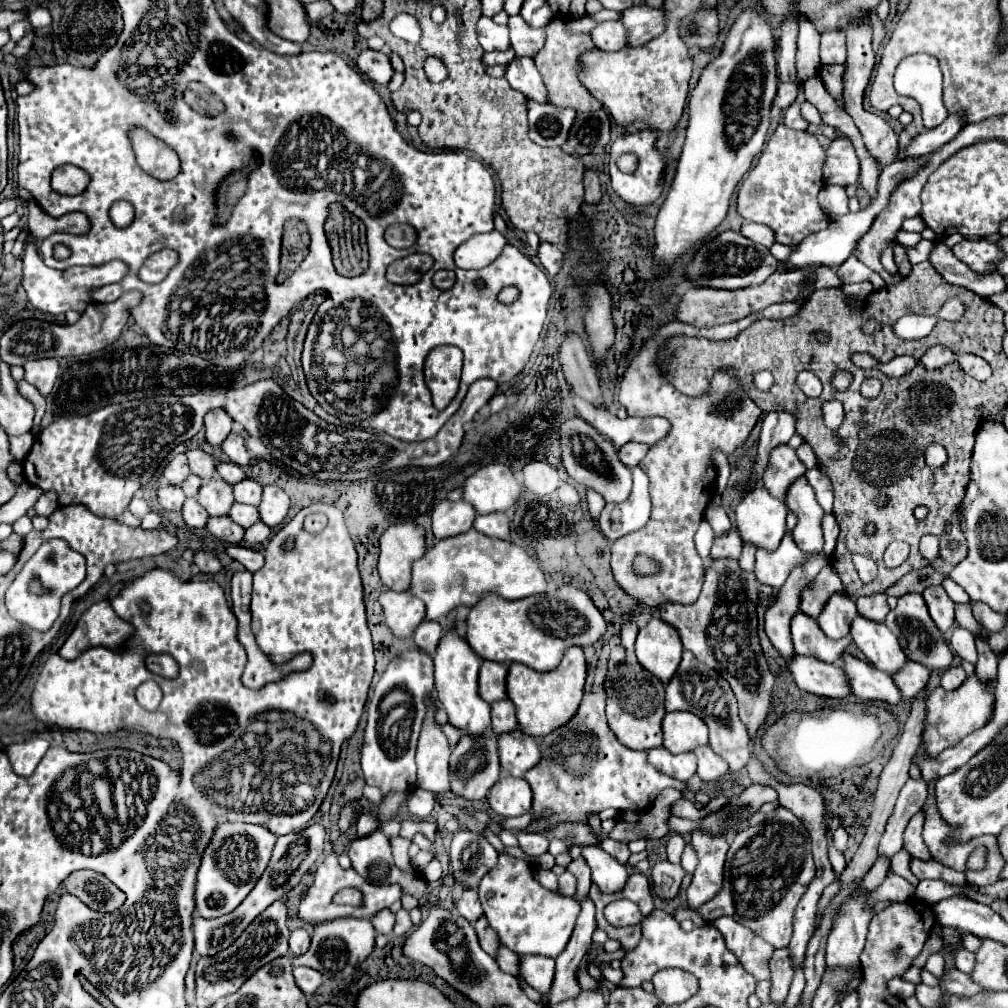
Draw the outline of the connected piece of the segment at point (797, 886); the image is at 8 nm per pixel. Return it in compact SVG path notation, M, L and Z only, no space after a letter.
M764 821L740 831L726 857L724 887L722 891L704 903L698 913L706 921L728 915L738 923L752 929L774 947L788 947L792 937L792 915L800 895L808 889L808 883L816 875L812 859L812 845L808 831L798 823L782 825L780 821Z

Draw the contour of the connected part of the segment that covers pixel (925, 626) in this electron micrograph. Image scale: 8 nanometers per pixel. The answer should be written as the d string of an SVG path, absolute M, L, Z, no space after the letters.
M912 593L912 595L900 597L896 609L892 609L886 617L886 627L898 637L900 647L910 661L924 663L924 667L928 667L930 671L940 671L940 673L944 673L948 667L954 665L954 653L948 647L946 639L940 633L940 629L936 627L936 623L932 621L932 617L928 615L928 607L926 607L922 595Z

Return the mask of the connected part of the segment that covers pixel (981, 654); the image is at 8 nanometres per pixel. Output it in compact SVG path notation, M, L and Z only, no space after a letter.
M984 637L976 639L976 647L978 647L978 663L976 663L976 675L980 675L980 679L984 679L984 683L994 683L996 681L996 667L998 667L998 659L992 653L992 649L988 647Z

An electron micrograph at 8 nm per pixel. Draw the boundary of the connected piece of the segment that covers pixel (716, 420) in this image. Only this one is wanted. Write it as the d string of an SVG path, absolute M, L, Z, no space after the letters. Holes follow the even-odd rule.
M804 283L804 299L796 299L790 303L776 303L762 311L756 311L740 321L710 327L710 329L696 329L688 323L672 321L660 327L652 339L640 349L638 357L626 369L618 401L628 411L630 417L664 417L672 423L672 431L654 443L648 455L640 461L640 469L650 479L650 497L652 497L652 513L648 523L634 533L628 533L612 543L612 571L614 579L620 587L630 593L632 597L644 601L648 607L658 607L668 601L674 603L692 603L702 589L704 581L704 563L694 545L694 533L698 531L700 521L704 519L704 511L714 497L716 487L716 467L712 463L712 451L724 451L724 455L732 455L740 445L746 443L750 431L754 429L762 411L752 403L746 391L740 391L740 383L736 383L734 375L728 371L716 371L710 383L708 395L700 399L692 399L688 395L680 395L668 379L664 379L664 371L658 365L658 353L664 349L666 341L672 335L692 335L692 337L706 337L706 339L730 339L746 329L752 321L758 319L790 319L800 311L800 307L810 299L812 287ZM636 555L648 555L658 563L656 575L636 575L632 559Z

